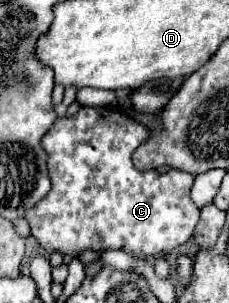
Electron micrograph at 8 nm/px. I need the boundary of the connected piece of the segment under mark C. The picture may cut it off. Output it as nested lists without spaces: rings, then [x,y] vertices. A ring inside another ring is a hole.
[[[81,107],[71,119],[55,121],[51,125],[41,139],[47,153],[51,191],[33,209],[29,209],[29,213],[25,213],[31,235],[47,253],[79,255],[85,249],[121,249],[137,259],[149,259],[169,253],[193,237],[193,229],[201,213],[189,197],[195,177],[181,169],[169,169],[169,173],[159,173],[157,169],[135,169],[131,155],[147,139],[149,129],[145,125],[133,121],[129,115],[109,111],[105,107]]]

